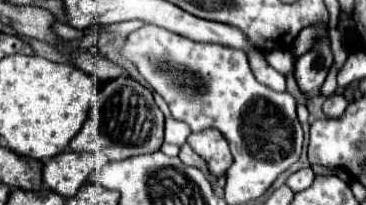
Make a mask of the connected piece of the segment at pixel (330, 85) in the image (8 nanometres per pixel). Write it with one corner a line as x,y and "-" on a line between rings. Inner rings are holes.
332,66
332,68
330,68
330,70
328,71
328,75
320,89
320,93
318,96
328,97
335,92
337,88
337,83
336,83
337,73
338,71
336,70
336,67

